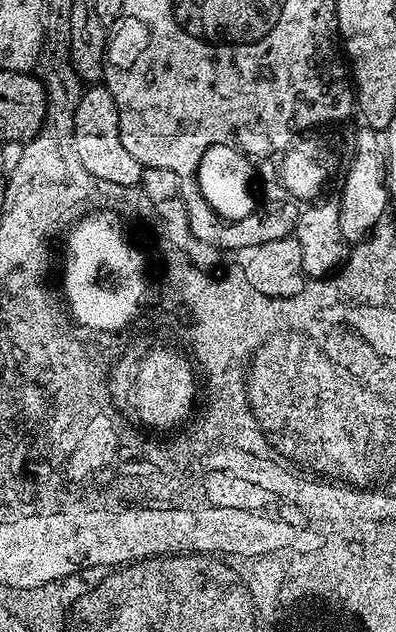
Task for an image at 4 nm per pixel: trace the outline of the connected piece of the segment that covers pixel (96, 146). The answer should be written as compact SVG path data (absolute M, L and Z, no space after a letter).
M88 85L83 88L84 96L75 100L74 113L74 153L76 162L87 173L103 181L115 184L134 186L141 182L142 168L140 163L130 153L126 153L126 145L122 145L122 137L118 129L118 109L114 97L103 85Z

